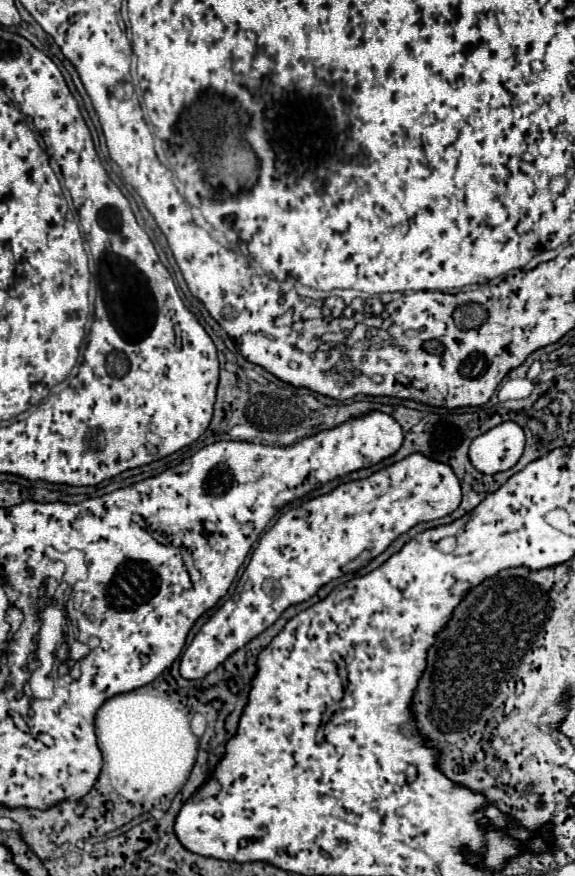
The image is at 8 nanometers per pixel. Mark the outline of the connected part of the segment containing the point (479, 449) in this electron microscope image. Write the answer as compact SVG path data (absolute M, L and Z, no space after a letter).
M514 421L490 429L470 445L470 463L484 475L508 471L524 453L524 431Z

